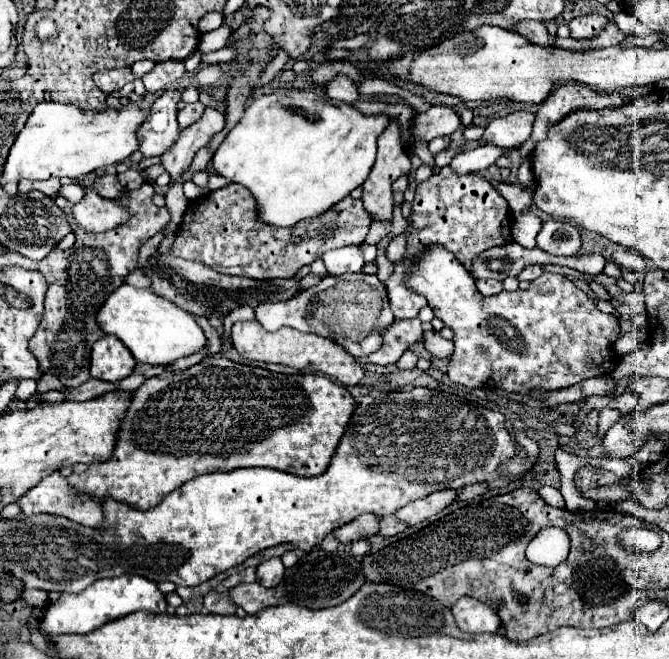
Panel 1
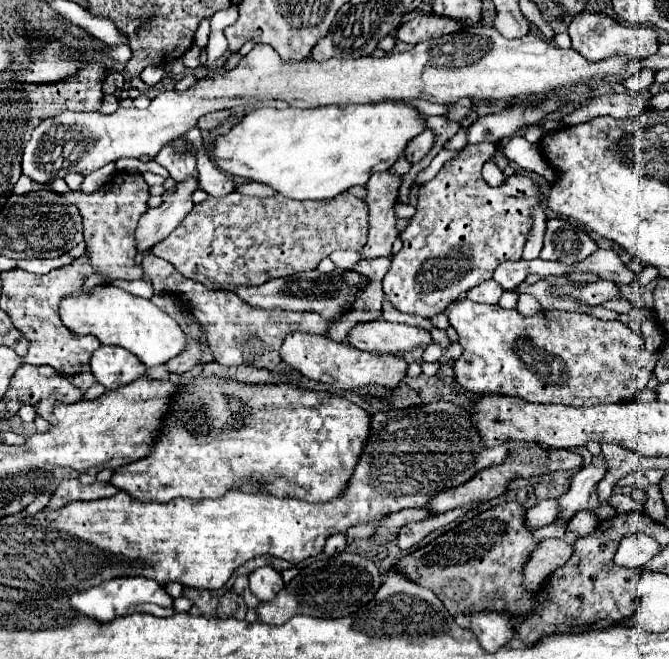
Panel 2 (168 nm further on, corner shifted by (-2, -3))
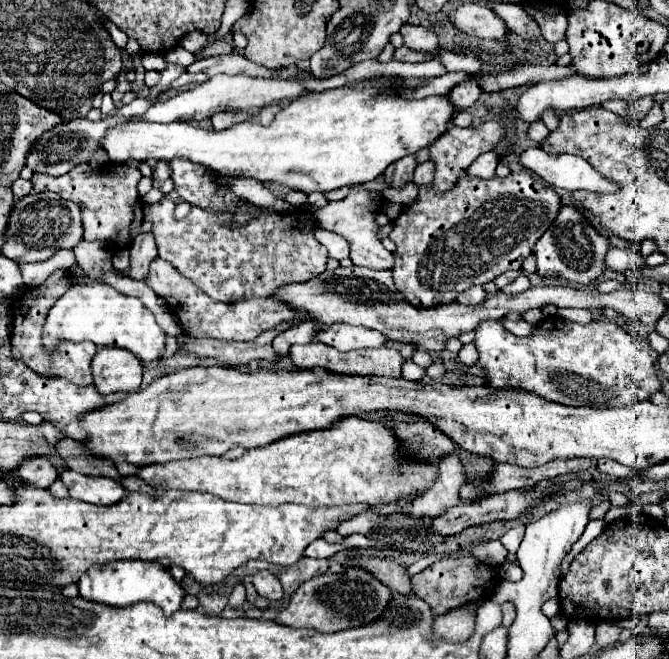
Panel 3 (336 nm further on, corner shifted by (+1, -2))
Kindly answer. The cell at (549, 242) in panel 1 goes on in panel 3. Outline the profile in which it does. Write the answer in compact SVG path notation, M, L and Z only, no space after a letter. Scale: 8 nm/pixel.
M562 206L552 226L534 246L540 276L548 278L560 276L578 284L590 284L604 272L606 250L608 250L608 240L600 236L574 206Z

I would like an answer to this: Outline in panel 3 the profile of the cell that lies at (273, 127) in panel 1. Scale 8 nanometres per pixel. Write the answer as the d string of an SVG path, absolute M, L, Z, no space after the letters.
M356 82L292 100L274 116L270 126L246 120L216 132L188 122L140 122L108 130L104 150L114 164L132 158L170 162L180 156L226 176L276 182L304 194L324 194L334 188L370 182L384 174L392 162L430 146L448 128L452 114L454 106L448 98L392 98L392 94L380 94L380 90L368 90L368 86Z

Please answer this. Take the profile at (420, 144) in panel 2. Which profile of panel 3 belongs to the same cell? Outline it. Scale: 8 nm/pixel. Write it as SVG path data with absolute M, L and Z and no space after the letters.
M408 154L404 158L400 158L398 162L390 164L384 172L386 180L390 182L390 186L404 186L406 182L412 180L414 176L414 168L416 168L416 154Z

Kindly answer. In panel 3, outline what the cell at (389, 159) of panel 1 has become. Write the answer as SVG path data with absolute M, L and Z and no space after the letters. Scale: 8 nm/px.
M356 184L356 186L350 186L350 194L344 200L328 202L324 208L310 206L308 210L312 210L312 218L316 218L316 224L320 228L336 232L348 240L350 260L356 266L368 266L374 270L390 270L394 266L394 254L382 246L382 240L378 238L380 226L376 224L376 216L382 212L382 206L384 206L382 192L370 192L362 184Z

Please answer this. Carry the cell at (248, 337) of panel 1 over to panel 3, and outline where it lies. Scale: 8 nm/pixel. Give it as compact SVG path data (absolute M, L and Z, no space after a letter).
M310 342L310 344L294 344L290 346L290 360L300 370L312 370L312 368L324 368L334 374L346 374L346 376L388 376L388 378L400 378L402 372L402 354L394 348L382 346L376 350L350 350L340 352L328 344L322 342Z

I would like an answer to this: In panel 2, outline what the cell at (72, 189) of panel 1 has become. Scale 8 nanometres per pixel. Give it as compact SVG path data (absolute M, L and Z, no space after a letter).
M115 163L105 165L105 167L101 167L101 169L93 171L93 173L89 173L89 175L85 177L85 181L83 181L81 191L95 191L95 189L99 189L99 187L105 185L107 181L111 181L113 173L115 173Z

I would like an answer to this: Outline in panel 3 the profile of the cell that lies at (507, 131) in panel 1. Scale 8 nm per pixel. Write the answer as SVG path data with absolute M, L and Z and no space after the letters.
M534 122L534 124L530 124L530 128L528 128L528 138L530 138L532 142L542 142L548 134L550 134L550 132L548 132L548 128L544 126L544 122Z

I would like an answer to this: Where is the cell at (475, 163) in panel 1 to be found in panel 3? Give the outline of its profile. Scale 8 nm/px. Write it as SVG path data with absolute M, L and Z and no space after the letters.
M526 148L518 154L520 164L534 174L538 174L546 184L564 190L592 190L592 192L612 192L614 182L602 178L584 158L580 156L554 156L542 148Z

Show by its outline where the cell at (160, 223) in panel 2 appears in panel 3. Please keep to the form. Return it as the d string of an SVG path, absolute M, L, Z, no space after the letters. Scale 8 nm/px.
M140 232L132 246L130 246L130 268L128 268L128 276L134 280L142 280L144 274L148 274L148 262L152 262L152 258L156 258L156 242L154 242L154 234L152 232Z

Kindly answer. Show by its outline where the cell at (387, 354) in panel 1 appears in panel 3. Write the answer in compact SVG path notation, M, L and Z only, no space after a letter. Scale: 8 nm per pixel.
M332 324L318 332L318 342L338 348L340 352L356 350L356 348L380 348L386 344L386 336L378 330L370 330L364 326L350 324Z

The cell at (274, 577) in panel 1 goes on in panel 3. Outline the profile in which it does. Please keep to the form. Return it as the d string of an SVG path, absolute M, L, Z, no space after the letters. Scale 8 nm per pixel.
M260 570L252 576L252 584L256 588L256 592L262 596L262 598L268 598L268 600L280 600L282 598L282 586L280 586L280 580L270 572L270 570Z

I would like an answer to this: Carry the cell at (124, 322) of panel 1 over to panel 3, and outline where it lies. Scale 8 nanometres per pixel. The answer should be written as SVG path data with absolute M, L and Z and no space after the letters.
M72 284L70 290L56 300L46 318L42 342L50 350L60 340L70 342L90 340L96 346L118 346L130 350L142 362L158 360L166 346L166 334L156 324L154 314L138 298L120 294L116 288L108 284L92 284L92 286Z

